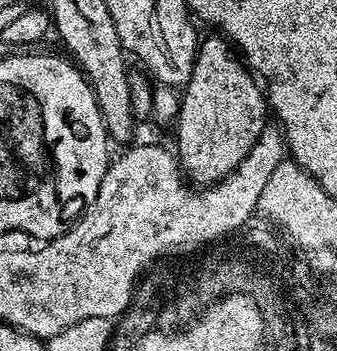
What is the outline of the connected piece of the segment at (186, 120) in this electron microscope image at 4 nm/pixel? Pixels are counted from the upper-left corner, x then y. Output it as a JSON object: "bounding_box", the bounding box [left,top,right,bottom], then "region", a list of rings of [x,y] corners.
{"bounding_box":[175,37,267,184],"region":[[[216,37],[198,45],[183,86],[185,95],[180,95],[175,110],[175,154],[181,170],[190,170],[199,184],[213,183],[233,171],[267,125],[267,98],[262,87],[257,87],[258,79],[240,57],[233,58],[230,43],[224,37]]]}

